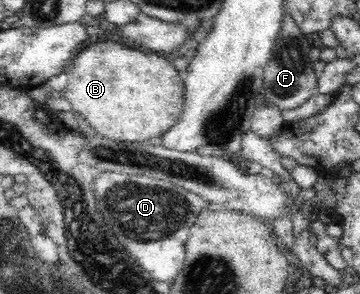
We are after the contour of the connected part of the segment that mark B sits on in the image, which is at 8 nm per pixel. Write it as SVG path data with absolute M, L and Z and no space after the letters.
M106 39L86 45L80 52L65 71L68 75L65 99L97 135L124 142L147 142L153 137L162 137L177 123L184 110L185 87L183 76L172 65L170 58L165 59L157 52L143 53Z

